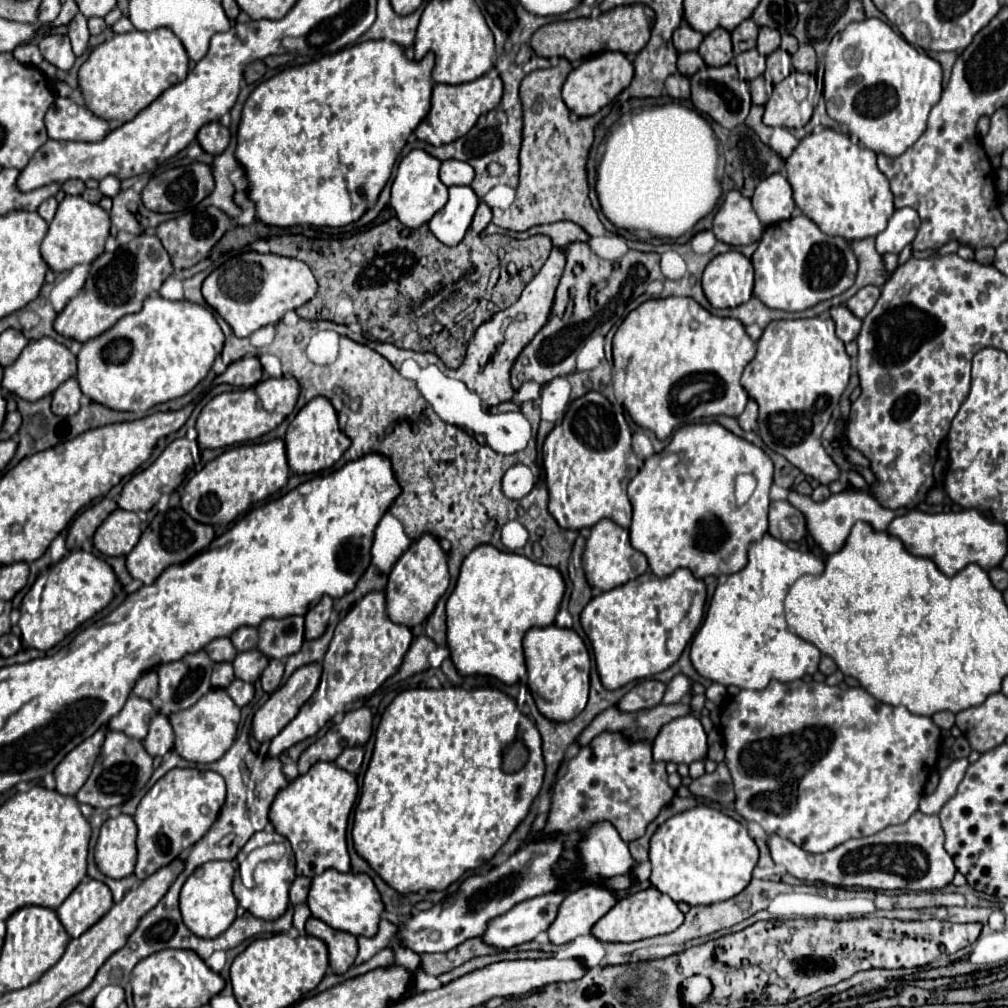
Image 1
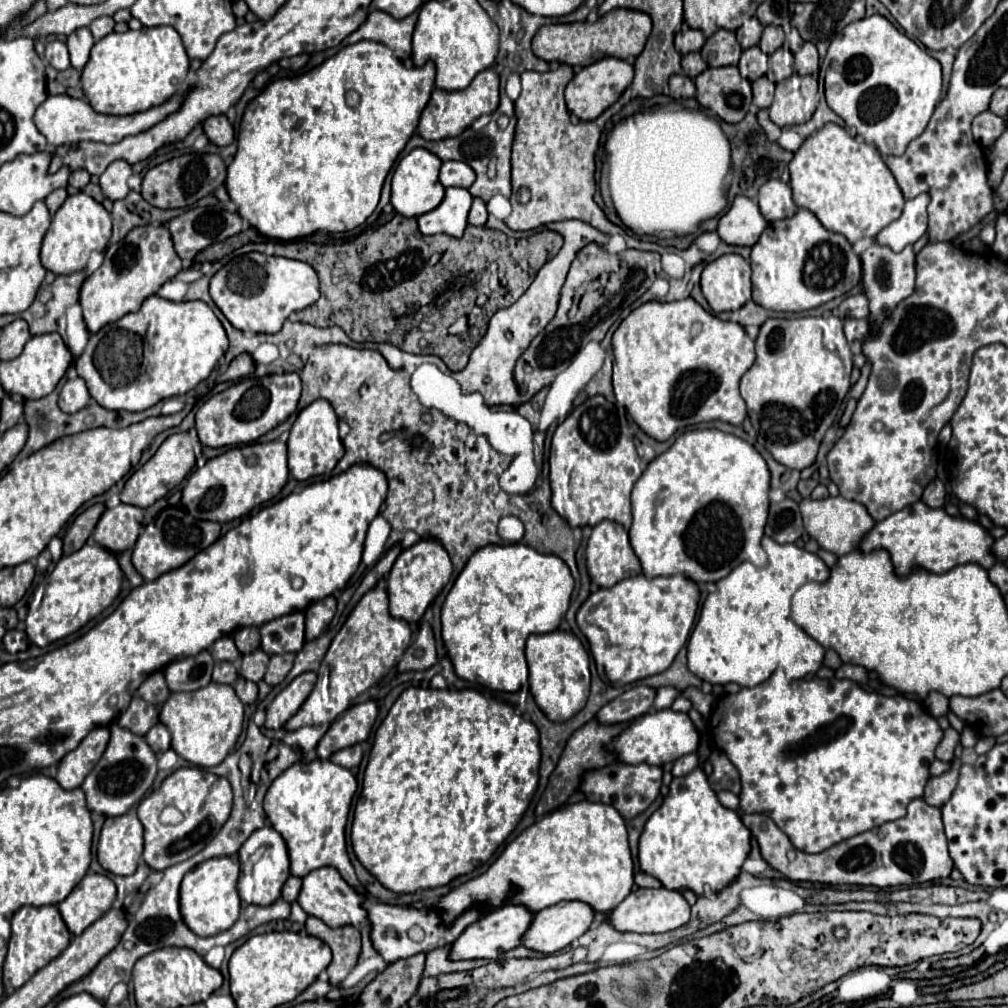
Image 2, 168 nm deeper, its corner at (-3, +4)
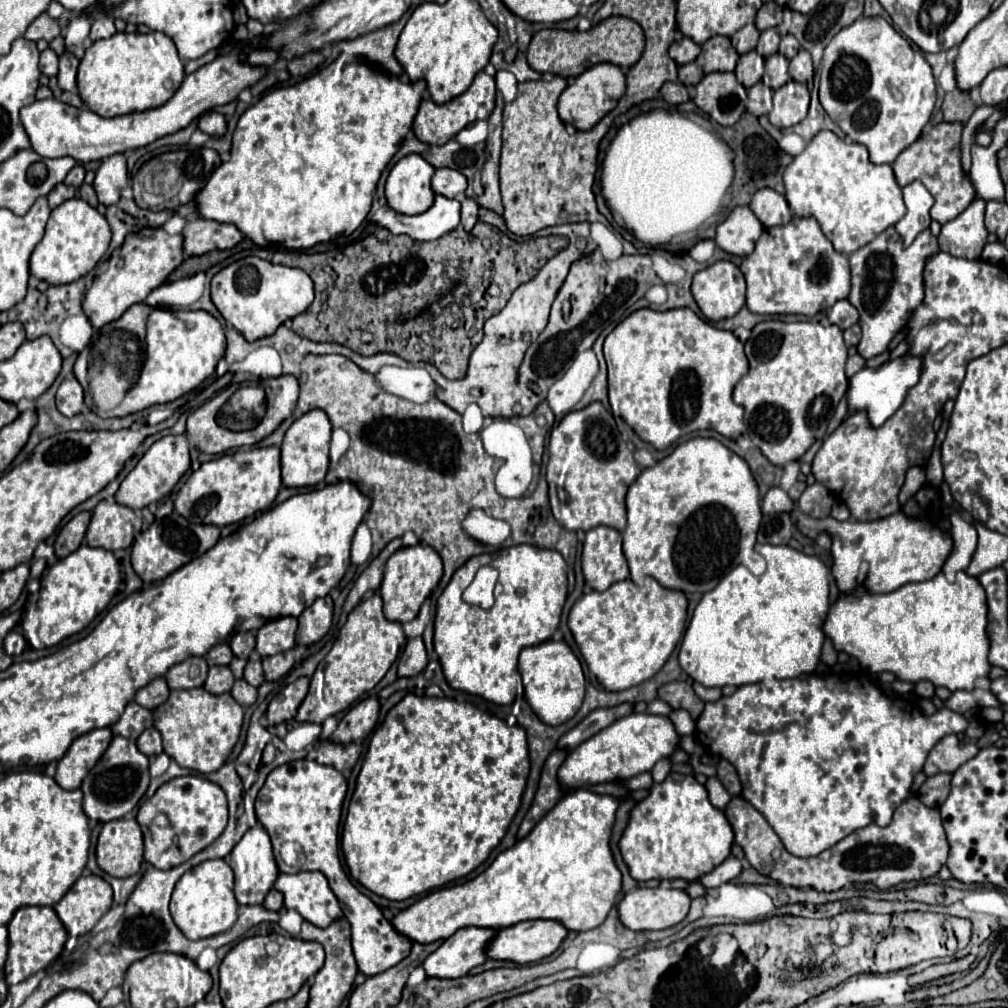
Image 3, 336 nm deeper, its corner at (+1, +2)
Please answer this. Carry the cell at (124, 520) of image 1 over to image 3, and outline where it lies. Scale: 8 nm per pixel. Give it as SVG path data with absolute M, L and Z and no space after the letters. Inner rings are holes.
M100 501L86 531L86 543L108 551L126 549L134 541L134 519L136 513L130 507Z

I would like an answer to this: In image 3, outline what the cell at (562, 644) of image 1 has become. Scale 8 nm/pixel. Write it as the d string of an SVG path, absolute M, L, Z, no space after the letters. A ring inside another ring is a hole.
M544 641L522 649L518 671L524 683L524 695L534 713L548 725L560 725L574 717L584 699L584 673L578 657L564 641Z

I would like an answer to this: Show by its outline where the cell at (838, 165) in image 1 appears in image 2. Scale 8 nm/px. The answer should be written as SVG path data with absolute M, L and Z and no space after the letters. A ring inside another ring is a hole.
M826 123L810 135L788 169L794 203L812 211L828 231L842 233L852 245L864 237L874 239L902 215L902 191L878 149L864 141L858 143L836 123Z

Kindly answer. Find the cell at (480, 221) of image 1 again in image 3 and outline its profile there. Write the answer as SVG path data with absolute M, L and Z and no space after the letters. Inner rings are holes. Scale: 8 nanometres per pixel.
M468 197L462 199L462 221L460 221L460 225L466 231L470 231L478 223L478 209L480 209L480 205L476 203L476 199L468 199Z

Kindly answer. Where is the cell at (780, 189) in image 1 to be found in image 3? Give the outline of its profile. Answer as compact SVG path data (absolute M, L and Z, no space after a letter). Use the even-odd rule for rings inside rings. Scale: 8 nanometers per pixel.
M760 189L754 193L750 209L760 219L764 227L784 225L792 219L792 211L788 207L788 201L784 195L776 193L774 189Z

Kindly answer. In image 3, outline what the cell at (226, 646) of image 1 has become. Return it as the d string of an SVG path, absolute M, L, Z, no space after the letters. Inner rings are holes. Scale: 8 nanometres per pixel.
M220 643L214 649L210 649L210 653L206 653L206 663L208 665L228 665L232 661L234 653L230 649L228 643Z

